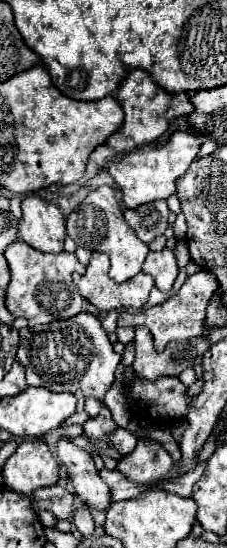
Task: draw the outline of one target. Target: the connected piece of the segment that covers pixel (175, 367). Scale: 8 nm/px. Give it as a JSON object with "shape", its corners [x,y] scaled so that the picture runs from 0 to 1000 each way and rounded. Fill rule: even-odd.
{"shape":[[[599,599],[599,653],[590,675],[608,686],[687,693],[705,686],[784,686],[802,675],[863,664],[863,635],[837,624],[749,624],[722,642],[687,642],[674,613],[652,599]]]}

